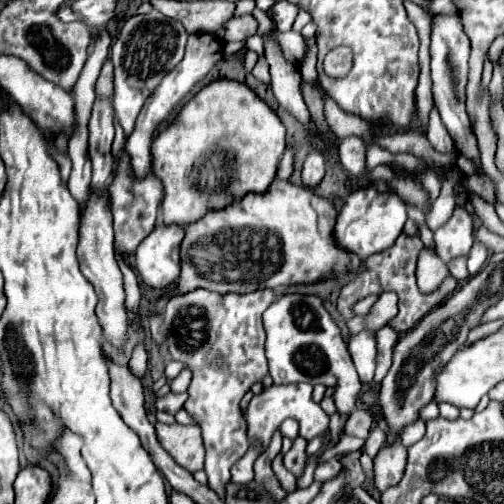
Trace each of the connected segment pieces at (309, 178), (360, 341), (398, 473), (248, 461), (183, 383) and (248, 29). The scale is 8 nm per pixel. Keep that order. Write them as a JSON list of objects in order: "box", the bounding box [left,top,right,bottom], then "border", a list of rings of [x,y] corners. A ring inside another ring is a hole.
[{"box":[302,152,326,188],"border":[[[320,152],[308,154],[302,166],[302,182],[308,188],[314,188],[324,178],[324,168],[326,168],[326,158]]]},{"box":[348,332,376,384],"border":[[[360,332],[356,336],[348,338],[348,350],[354,360],[356,372],[364,384],[372,382],[374,378],[374,368],[376,368],[376,342],[374,342],[374,332]]]},{"box":[374,444,406,492],"border":[[[402,444],[382,448],[374,458],[374,484],[378,492],[386,492],[390,486],[396,486],[402,480],[404,466],[406,448]]]},{"box":[232,456,258,484],"border":[[[242,456],[234,466],[232,466],[232,482],[240,482],[246,484],[254,478],[254,460],[258,456]]]},{"box":[170,368,192,392],"border":[[[184,368],[172,382],[170,382],[170,388],[174,390],[174,392],[186,392],[188,390],[188,386],[190,386],[190,378],[192,378],[192,374],[190,374],[190,370],[188,368]]]},{"box":[224,14,258,42],"border":[[[246,14],[246,16],[232,18],[230,22],[226,22],[224,40],[228,40],[228,42],[234,42],[234,40],[248,38],[248,36],[256,34],[256,28],[258,28],[258,22],[254,20],[254,16],[252,16],[252,14]]]}]

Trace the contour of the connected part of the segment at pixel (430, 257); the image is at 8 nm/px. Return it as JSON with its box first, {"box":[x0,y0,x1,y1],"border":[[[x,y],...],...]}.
{"box":[416,248,448,294],"border":[[[424,248],[420,252],[420,258],[418,258],[418,270],[416,270],[416,278],[418,278],[418,288],[426,294],[434,292],[442,280],[448,276],[448,268],[446,264],[438,258],[436,252]]]}

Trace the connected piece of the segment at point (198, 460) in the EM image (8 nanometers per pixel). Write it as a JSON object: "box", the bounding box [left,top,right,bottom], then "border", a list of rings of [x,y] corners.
{"box":[156,422,204,474],"border":[[[156,422],[156,436],[162,448],[190,474],[204,466],[204,444],[198,426]]]}

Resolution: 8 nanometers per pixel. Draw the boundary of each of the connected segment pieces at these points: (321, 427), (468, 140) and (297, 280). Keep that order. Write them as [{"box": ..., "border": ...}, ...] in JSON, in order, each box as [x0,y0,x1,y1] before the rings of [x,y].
[{"box":[244,382,328,452],"border":[[[302,382],[302,384],[272,384],[264,386],[260,394],[254,394],[250,400],[248,408],[244,410],[244,420],[248,428],[248,442],[250,442],[250,452],[264,452],[270,444],[272,432],[286,420],[286,418],[296,418],[300,422],[300,436],[306,440],[312,440],[314,436],[326,432],[328,428],[328,414],[320,410],[320,406],[312,400],[312,386]]]},{"box":[430,14,482,174],"border":[[[436,14],[432,18],[432,32],[430,32],[430,68],[432,68],[432,92],[434,92],[434,106],[456,142],[460,154],[470,158],[476,164],[476,172],[482,174],[480,152],[476,146],[476,138],[470,132],[470,120],[466,114],[466,82],[468,82],[468,56],[470,56],[470,40],[462,28],[462,20],[458,14]]]},{"box":[152,180,362,312],"border":[[[274,180],[264,194],[246,194],[240,202],[226,206],[226,210],[208,210],[200,220],[186,226],[186,236],[180,244],[180,276],[170,292],[160,296],[152,310],[162,312],[166,302],[174,298],[174,294],[186,294],[196,288],[204,288],[218,294],[238,292],[248,294],[264,288],[278,288],[290,284],[306,284],[330,276],[332,272],[348,272],[358,270],[362,262],[358,258],[350,258],[350,254],[342,254],[334,242],[330,242],[330,230],[334,226],[336,210],[328,198],[316,196],[312,190],[296,186],[288,180]]]}]

